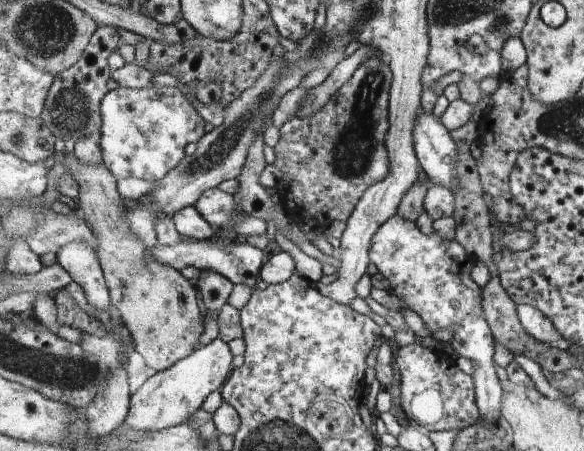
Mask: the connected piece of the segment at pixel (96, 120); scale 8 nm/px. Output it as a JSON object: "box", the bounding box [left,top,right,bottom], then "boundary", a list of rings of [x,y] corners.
{"box":[41,25,122,143],"boundary":[[[100,25],[90,37],[76,65],[55,76],[48,92],[46,109],[41,117],[58,139],[74,139],[77,142],[80,138],[92,136],[100,143],[103,124],[101,103],[103,97],[110,91],[108,81],[113,77],[109,57],[117,49],[122,49],[118,29],[114,26]]]}

